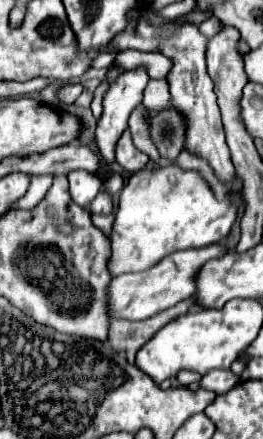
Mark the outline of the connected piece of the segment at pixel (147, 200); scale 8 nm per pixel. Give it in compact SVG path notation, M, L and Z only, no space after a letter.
M174 164L156 172L148 168L134 172L124 184L118 208L114 212L112 232L108 236L112 244L108 270L112 276L140 272L152 268L164 256L176 250L216 244L228 236L238 208L238 194L232 196L232 200L218 202L196 172L184 172Z

